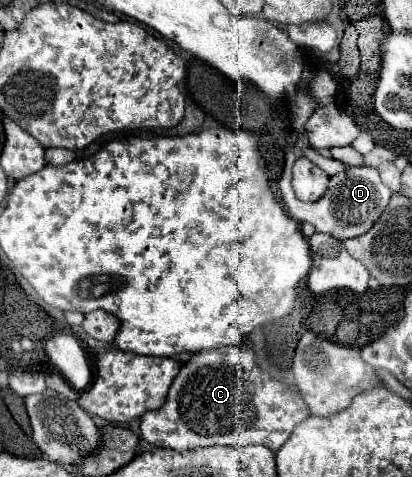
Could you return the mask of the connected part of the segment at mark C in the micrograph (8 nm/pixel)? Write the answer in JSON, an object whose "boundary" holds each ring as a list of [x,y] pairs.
{"boundary":[[[251,343],[193,353],[169,385],[165,405],[141,415],[141,439],[173,451],[211,445],[265,445],[279,451],[289,433],[309,417],[309,407],[287,383],[273,379],[255,361]]]}

